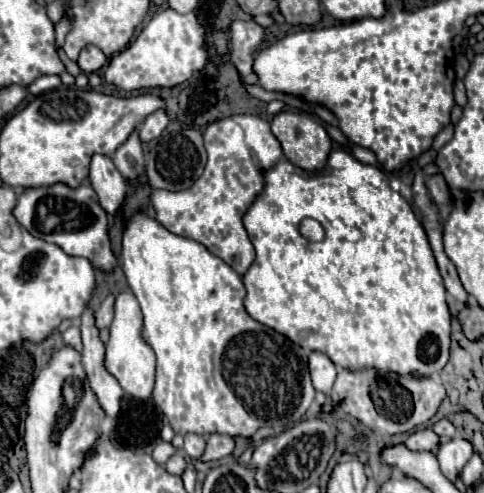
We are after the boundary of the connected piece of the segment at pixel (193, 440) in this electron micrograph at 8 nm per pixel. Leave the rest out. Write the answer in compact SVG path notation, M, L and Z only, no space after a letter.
M189 434L189 436L185 436L185 446L183 446L183 450L185 450L185 454L187 454L189 458L193 458L193 460L201 458L201 454L203 454L203 450L205 450L205 438L199 436L199 434Z

